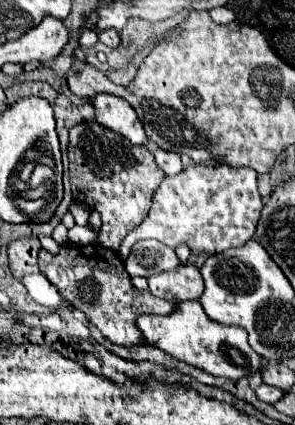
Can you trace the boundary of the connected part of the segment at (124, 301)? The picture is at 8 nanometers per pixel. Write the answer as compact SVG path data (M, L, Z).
M65 244L57 256L47 250L39 252L39 270L43 276L59 288L59 294L71 302L77 310L85 312L89 322L95 324L105 338L119 346L141 346L143 334L139 334L135 322L141 314L171 314L177 308L177 302L163 302L155 298L149 290L139 292L131 286L131 278L117 252L103 248L103 264L97 252L97 246L79 246Z

